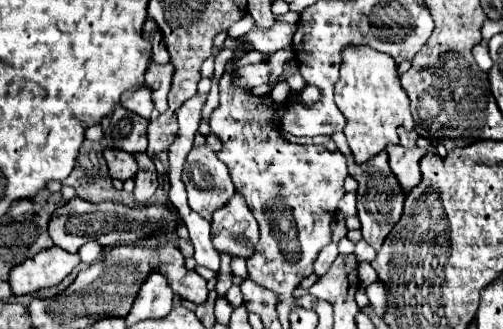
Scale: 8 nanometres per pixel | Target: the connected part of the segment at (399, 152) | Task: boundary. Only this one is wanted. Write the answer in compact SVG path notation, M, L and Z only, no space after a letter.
M389 145L387 155L389 155L389 167L393 169L393 175L397 177L403 193L409 193L415 185L421 183L419 161L425 155L425 149L419 147L405 149L401 145Z

